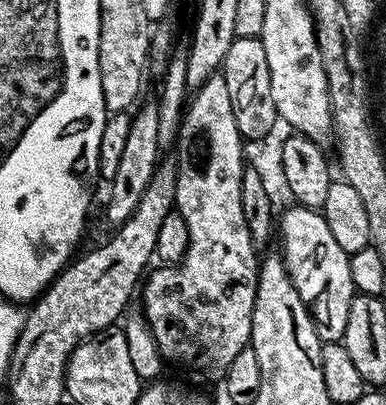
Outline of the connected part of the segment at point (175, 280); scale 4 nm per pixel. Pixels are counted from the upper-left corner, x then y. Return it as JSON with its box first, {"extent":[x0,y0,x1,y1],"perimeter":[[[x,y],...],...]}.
{"extent":[139,75,259,382],"perimeter":[[[214,75],[188,98],[175,144],[175,209],[183,215],[183,219],[187,219],[189,246],[178,265],[161,265],[157,270],[154,268],[144,278],[143,288],[139,293],[142,305],[140,308],[143,310],[145,322],[149,324],[151,335],[155,335],[155,343],[162,358],[168,364],[170,361],[173,365],[182,365],[193,373],[202,373],[209,381],[217,382],[222,380],[235,357],[247,348],[253,335],[259,253],[251,243],[247,219],[243,219],[240,191],[243,187],[243,171],[247,165],[241,145],[243,146],[243,139],[235,127],[235,115],[231,111],[231,95],[227,95],[227,83],[224,76]]]}

